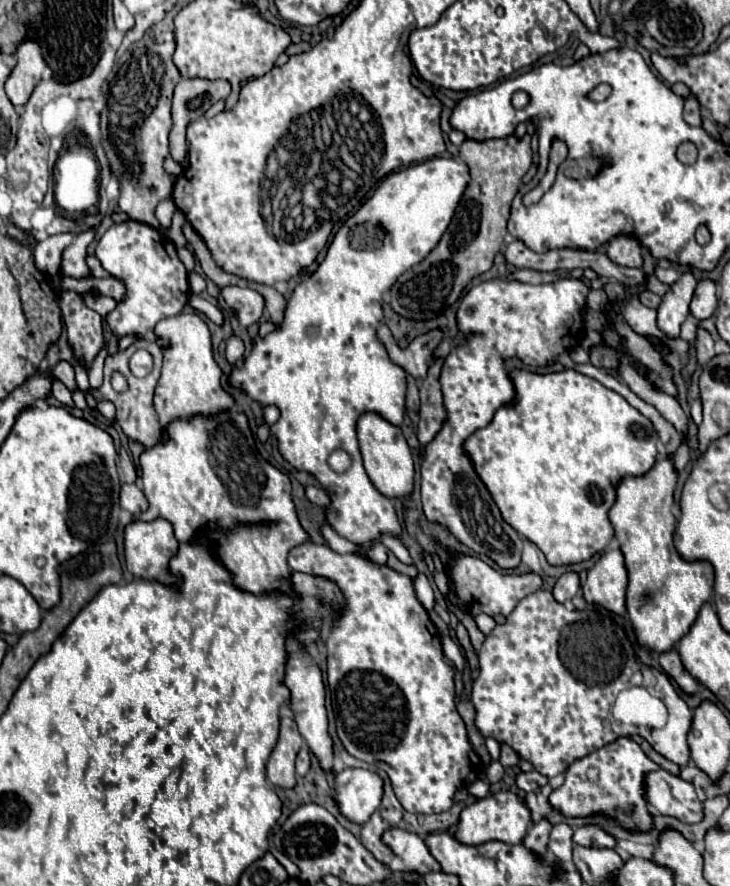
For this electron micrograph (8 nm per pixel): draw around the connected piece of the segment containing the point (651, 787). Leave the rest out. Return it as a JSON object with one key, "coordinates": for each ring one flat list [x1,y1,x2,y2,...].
{"coordinates":[[662,768,648,772,644,778,644,798,660,814,680,818,688,824,700,822,704,816,692,782,686,782]]}

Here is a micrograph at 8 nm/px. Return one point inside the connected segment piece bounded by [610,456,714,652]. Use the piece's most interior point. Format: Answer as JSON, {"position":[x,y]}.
{"position":[665,592]}

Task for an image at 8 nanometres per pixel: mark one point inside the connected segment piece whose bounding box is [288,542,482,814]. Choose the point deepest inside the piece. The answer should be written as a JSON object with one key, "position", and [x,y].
{"position":[392,692]}

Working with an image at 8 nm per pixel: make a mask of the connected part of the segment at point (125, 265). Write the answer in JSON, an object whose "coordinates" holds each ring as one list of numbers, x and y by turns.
{"coordinates":[[136,220,114,224,98,240,96,258,102,262,106,272,126,286,124,300,106,316,106,322,116,338,136,336,140,340,148,340,148,332,154,332,154,326,162,318,180,314,188,304,188,272,178,260,174,244,156,228]]}

